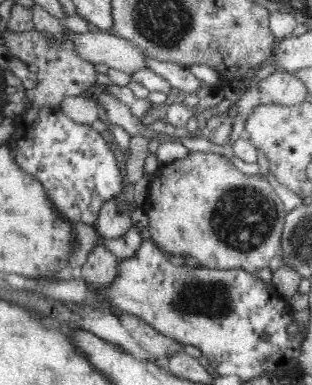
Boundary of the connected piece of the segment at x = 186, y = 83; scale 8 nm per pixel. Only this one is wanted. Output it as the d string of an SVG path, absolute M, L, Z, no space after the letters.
M146 56L146 68L152 69L154 73L163 76L170 82L173 88L183 90L189 93L196 93L200 90L200 81L190 71L189 67L172 62L160 62Z

